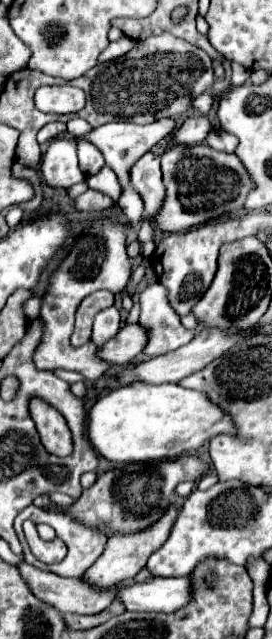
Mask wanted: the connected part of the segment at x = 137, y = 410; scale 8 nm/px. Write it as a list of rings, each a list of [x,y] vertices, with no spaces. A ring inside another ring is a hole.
[[[132,383],[132,387],[120,387],[104,397],[100,397],[88,413],[88,435],[94,449],[114,463],[148,463],[176,459],[180,455],[196,453],[206,441],[216,435],[238,435],[232,417],[220,409],[208,395],[194,389],[184,389],[176,383],[152,385],[152,383]]]

